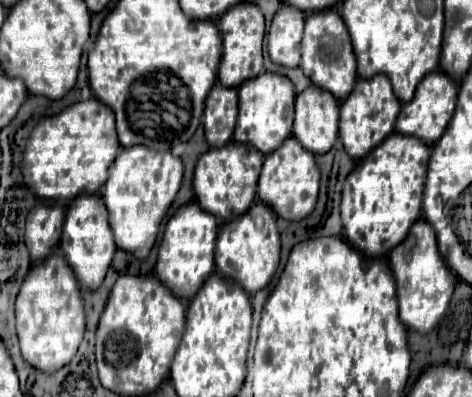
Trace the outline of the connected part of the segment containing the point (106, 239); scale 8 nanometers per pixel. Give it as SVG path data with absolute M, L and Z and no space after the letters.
M78 195L76 203L68 205L60 247L68 265L74 269L80 287L90 291L98 289L116 251L116 241L108 223L108 209L104 207L102 195Z

